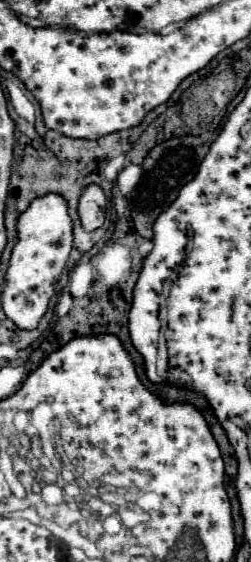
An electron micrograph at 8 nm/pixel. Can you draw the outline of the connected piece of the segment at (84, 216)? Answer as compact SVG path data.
M91 184L83 190L81 198L79 198L79 220L83 224L85 230L97 230L103 226L105 222L105 194L101 190L101 186Z

